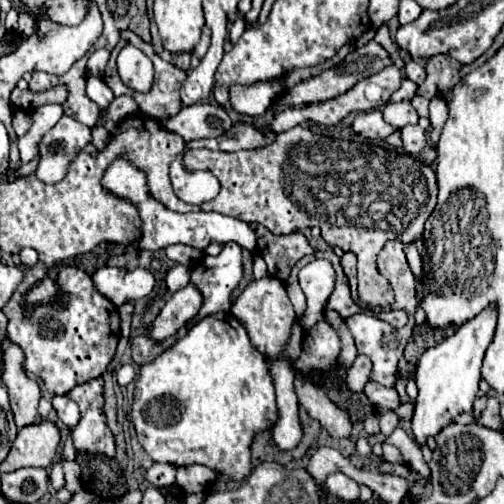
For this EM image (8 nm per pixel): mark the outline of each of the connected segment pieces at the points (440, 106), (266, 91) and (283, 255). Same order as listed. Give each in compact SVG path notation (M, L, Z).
M434 96L430 100L430 122L432 122L432 128L434 128L432 134L430 134L432 144L436 144L438 134L444 126L444 122L446 122L446 118L448 118L448 102L442 96Z
M284 78L260 82L260 84L232 84L228 88L230 106L246 116L262 116L272 104L274 96L284 88Z
M250 224L258 238L258 250L264 262L268 264L270 276L286 280L292 266L306 254L314 254L314 248L308 244L304 234L292 232L288 236L272 236L264 226Z

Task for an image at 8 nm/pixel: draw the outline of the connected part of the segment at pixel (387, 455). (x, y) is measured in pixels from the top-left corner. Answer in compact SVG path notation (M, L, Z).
M382 442L381 444L384 446L384 454L382 454L382 458L384 458L386 462L390 462L390 464L400 464L400 462L404 462L404 460L402 460L402 454L400 454L398 448L394 448L394 446L386 444L386 442Z

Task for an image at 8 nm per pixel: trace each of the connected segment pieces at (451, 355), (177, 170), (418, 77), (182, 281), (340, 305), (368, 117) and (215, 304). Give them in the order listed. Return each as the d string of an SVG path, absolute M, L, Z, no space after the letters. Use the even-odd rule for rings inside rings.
M490 304L478 316L456 328L454 336L446 336L440 344L428 348L420 356L414 376L418 384L418 398L412 416L412 430L418 444L426 444L426 438L436 436L452 422L454 416L472 410L472 402L478 394L482 358L496 332L496 316L498 308L496 304Z
M184 154L178 155L170 164L170 180L174 194L188 204L204 204L218 196L220 183L206 170L186 170Z
M414 60L406 62L404 72L406 72L406 78L410 78L410 80L416 82L416 84L422 84L424 78L426 78L426 70L424 70L424 66L422 66L420 62L414 62Z
M174 266L168 274L166 274L166 286L170 292L176 292L180 288L184 288L190 282L190 268L188 266Z
M332 251L324 252L322 256L324 256L326 260L330 260L332 266L334 266L334 270L336 270L336 288L334 288L330 300L328 300L328 308L330 308L330 310L336 310L342 318L348 318L348 316L356 314L356 306L358 306L358 304L356 304L356 302L352 300L352 296L350 296L348 278L346 278L342 266L340 266L340 258Z
M366 110L366 112L360 112L352 124L354 132L364 136L364 138L388 138L396 128L392 128L390 124L384 122L382 118L382 112L380 110Z
M234 242L224 244L220 256L204 256L192 268L192 282L200 288L204 304L198 312L198 320L216 312L230 310L230 294L242 280L242 256L240 246Z

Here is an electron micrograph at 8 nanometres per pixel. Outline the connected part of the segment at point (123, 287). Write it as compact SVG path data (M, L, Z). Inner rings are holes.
M100 268L94 272L92 280L94 286L116 306L144 298L154 288L154 274L146 268L134 268L132 272L120 268Z

